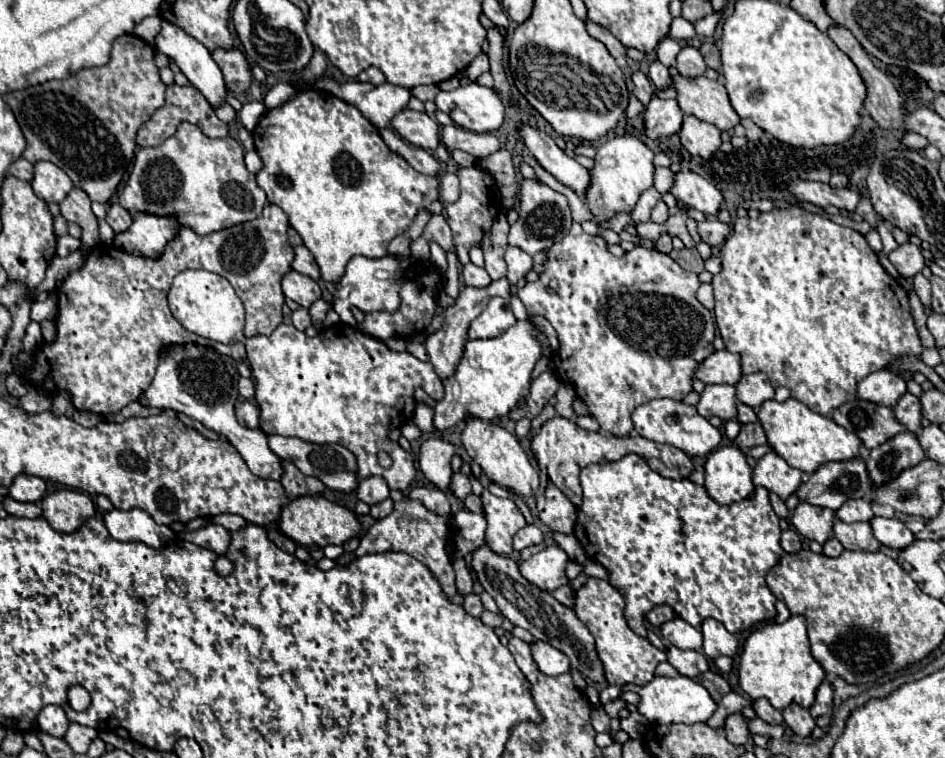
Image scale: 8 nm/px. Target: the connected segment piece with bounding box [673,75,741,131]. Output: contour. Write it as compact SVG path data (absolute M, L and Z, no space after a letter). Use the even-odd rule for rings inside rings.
M677 75L673 87L679 93L679 105L687 115L695 115L721 131L729 131L741 123L721 81L709 81L707 77L687 79Z

